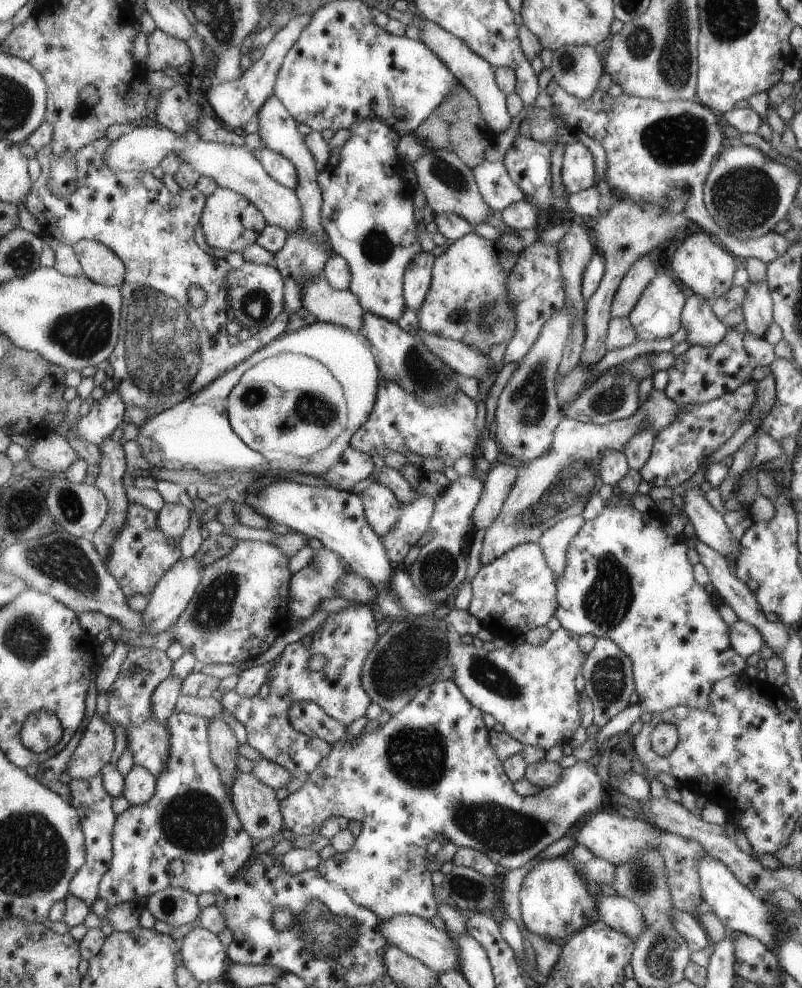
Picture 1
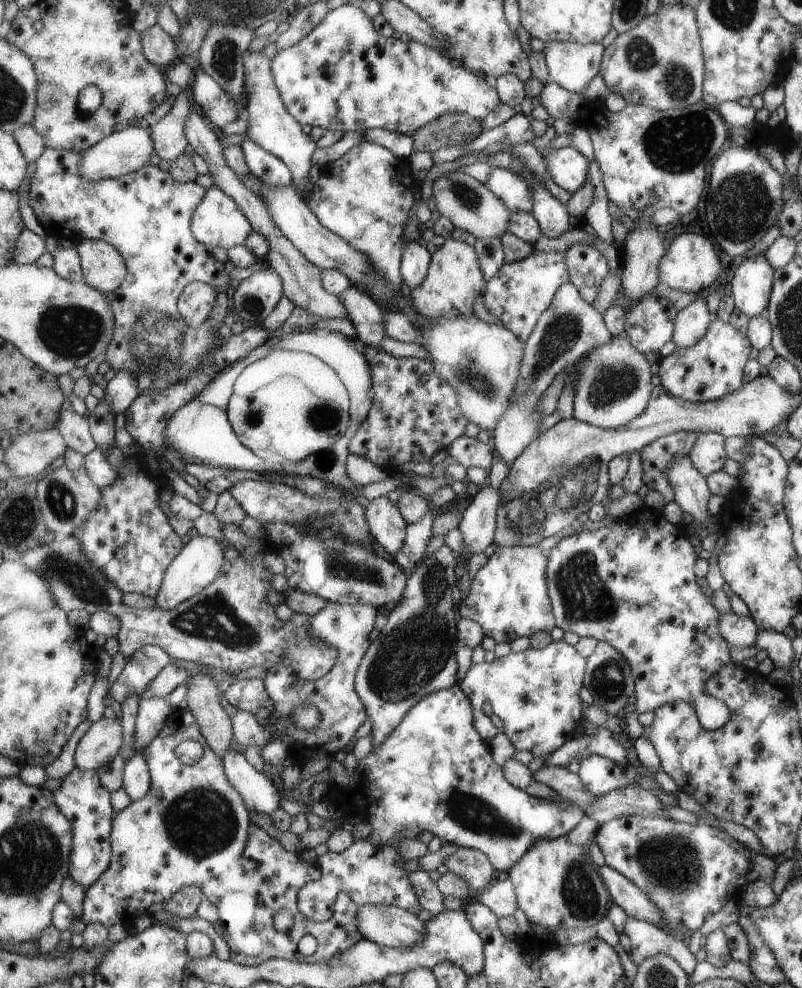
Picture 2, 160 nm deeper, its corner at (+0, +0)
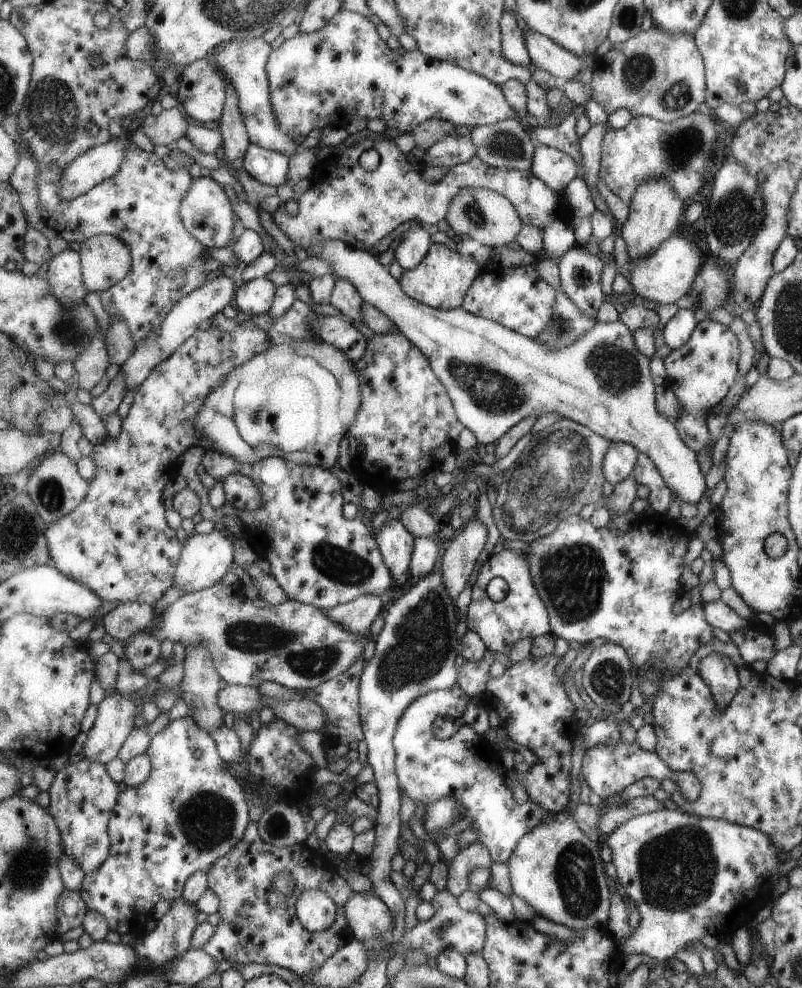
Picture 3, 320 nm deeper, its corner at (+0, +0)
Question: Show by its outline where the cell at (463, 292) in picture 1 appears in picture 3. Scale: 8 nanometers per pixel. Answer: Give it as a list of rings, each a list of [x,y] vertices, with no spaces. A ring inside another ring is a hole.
[[[431,244],[422,262],[415,268],[403,269],[399,276],[399,286],[403,292],[420,304],[425,304],[433,309],[450,310],[462,305],[466,292],[470,289],[471,282],[479,274],[479,268],[472,256],[463,256],[457,251],[451,251],[443,244]]]

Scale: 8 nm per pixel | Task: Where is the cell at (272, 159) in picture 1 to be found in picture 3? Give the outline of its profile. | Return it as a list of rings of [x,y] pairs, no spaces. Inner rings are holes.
[[[249,144],[243,156],[242,170],[263,185],[277,187],[287,180],[289,159],[277,151]]]

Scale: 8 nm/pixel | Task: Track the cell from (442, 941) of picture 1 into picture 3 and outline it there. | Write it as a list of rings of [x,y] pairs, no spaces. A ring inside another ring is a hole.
[[[371,892],[351,894],[344,910],[351,935],[356,940],[371,940],[387,934],[395,926],[391,910]]]

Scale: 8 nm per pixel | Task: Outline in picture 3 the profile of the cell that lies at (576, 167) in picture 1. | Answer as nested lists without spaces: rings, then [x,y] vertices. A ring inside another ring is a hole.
[[[544,145],[534,149],[530,172],[550,190],[563,193],[566,186],[579,176],[579,166],[567,154]]]

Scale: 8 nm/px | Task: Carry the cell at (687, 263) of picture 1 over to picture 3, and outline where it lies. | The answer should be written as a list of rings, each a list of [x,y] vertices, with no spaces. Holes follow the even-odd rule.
[[[676,234],[663,241],[663,244],[651,256],[637,258],[630,262],[629,272],[631,274],[629,274],[628,282],[635,293],[644,300],[659,304],[672,304],[687,294],[694,285],[695,278],[699,276],[703,258],[705,258],[703,252],[699,250],[699,246],[693,240]]]

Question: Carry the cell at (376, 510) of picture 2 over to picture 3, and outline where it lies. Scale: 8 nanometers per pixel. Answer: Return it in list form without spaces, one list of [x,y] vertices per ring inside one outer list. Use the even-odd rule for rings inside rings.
[[[391,519],[375,535],[379,550],[382,550],[383,562],[390,570],[390,591],[402,587],[411,578],[410,558],[414,550],[414,537],[403,523]]]

